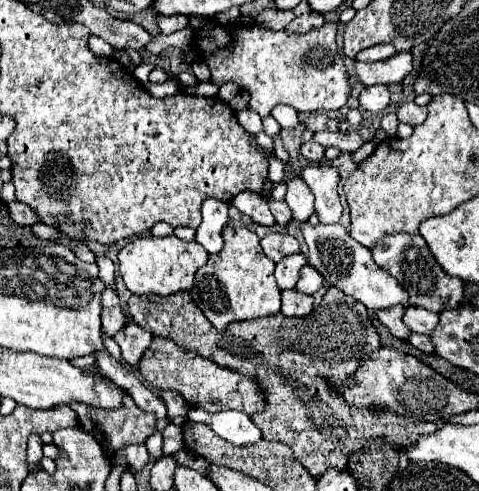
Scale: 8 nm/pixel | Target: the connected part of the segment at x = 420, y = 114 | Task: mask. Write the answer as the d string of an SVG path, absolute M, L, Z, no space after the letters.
M404 103L402 107L398 107L398 121L400 123L408 123L408 125L420 125L424 123L426 115L428 115L428 109L426 107L418 107L416 103Z

